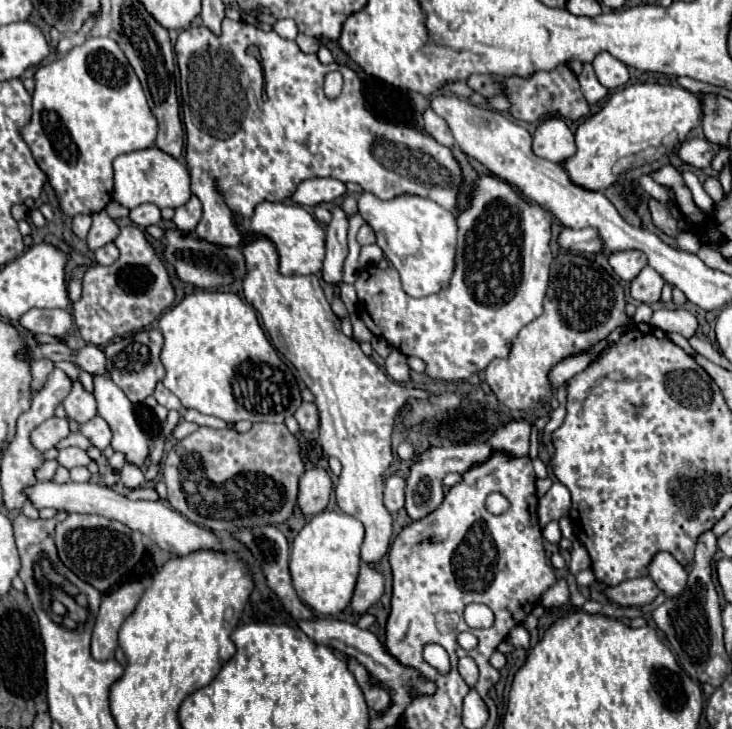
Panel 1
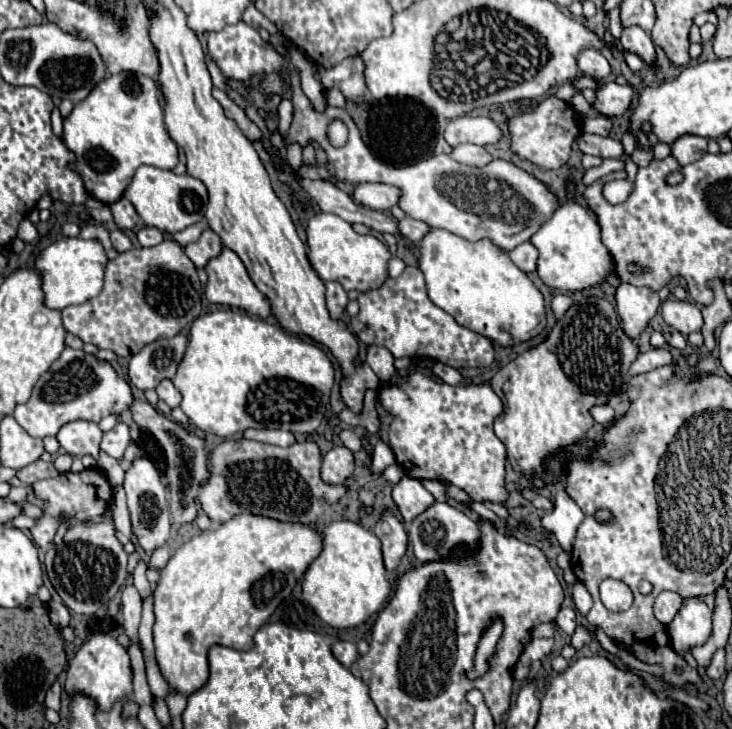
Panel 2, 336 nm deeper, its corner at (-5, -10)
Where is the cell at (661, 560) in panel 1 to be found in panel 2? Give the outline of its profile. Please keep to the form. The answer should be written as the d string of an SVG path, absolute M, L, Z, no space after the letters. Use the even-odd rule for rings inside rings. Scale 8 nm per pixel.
M688 597L684 599L678 615L674 617L672 625L668 627L672 637L672 647L676 651L686 651L694 645L706 643L712 631L712 611L710 607L698 599Z

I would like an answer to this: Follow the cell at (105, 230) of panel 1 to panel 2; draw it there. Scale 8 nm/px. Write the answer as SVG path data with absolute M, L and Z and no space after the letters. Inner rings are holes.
M124 197L120 201L116 201L116 203L112 203L110 209L112 209L112 215L114 215L114 223L118 225L120 231L132 231L132 227L138 223L136 209Z

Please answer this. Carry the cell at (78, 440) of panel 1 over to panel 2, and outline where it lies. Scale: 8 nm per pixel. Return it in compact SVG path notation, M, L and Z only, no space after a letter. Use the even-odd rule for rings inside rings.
M38 459L38 461L34 461L28 467L18 471L18 479L22 483L28 483L28 485L32 485L36 481L42 481L42 479L54 479L58 475L60 475L60 471L52 463L46 463L42 459Z

